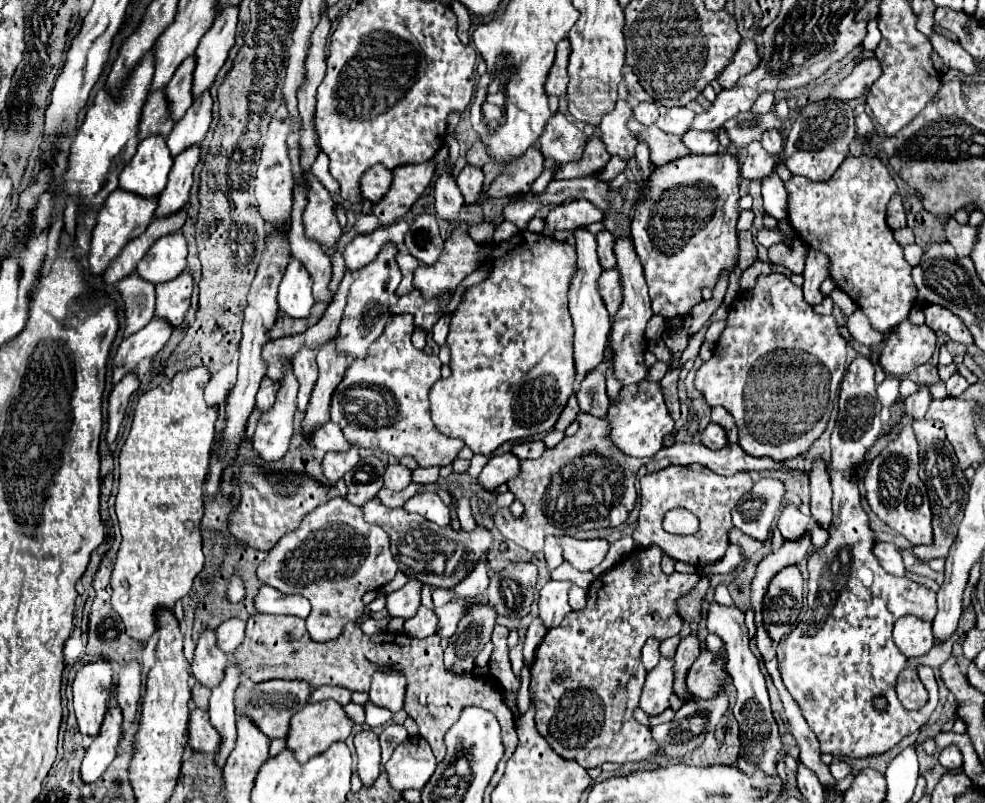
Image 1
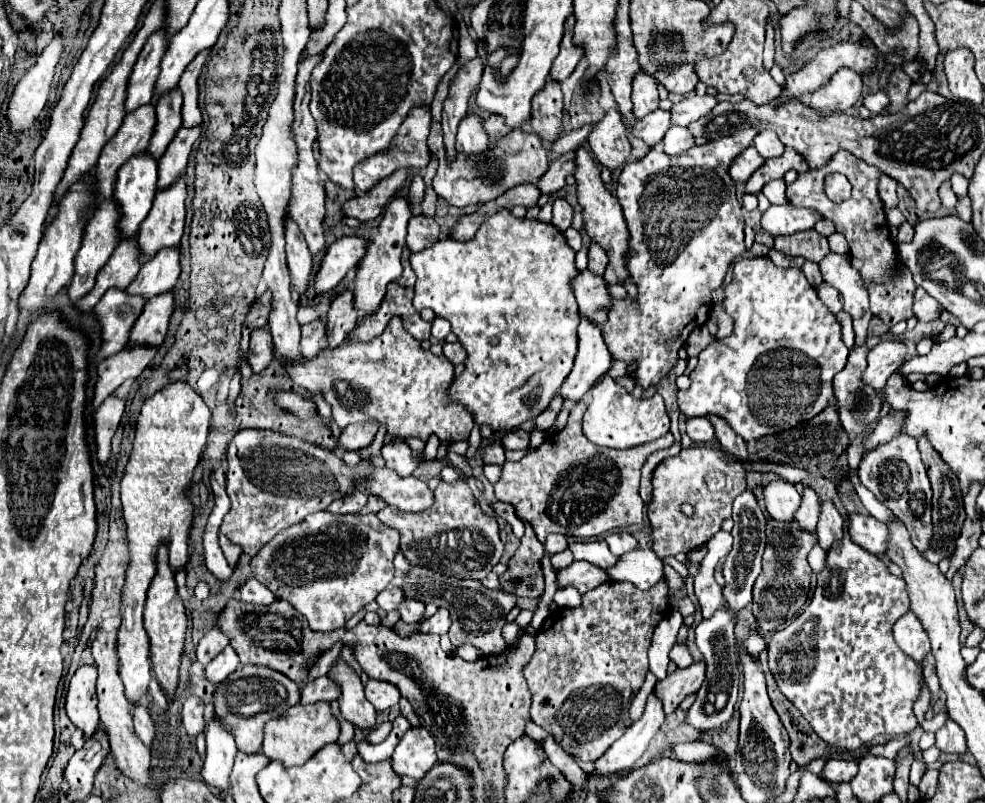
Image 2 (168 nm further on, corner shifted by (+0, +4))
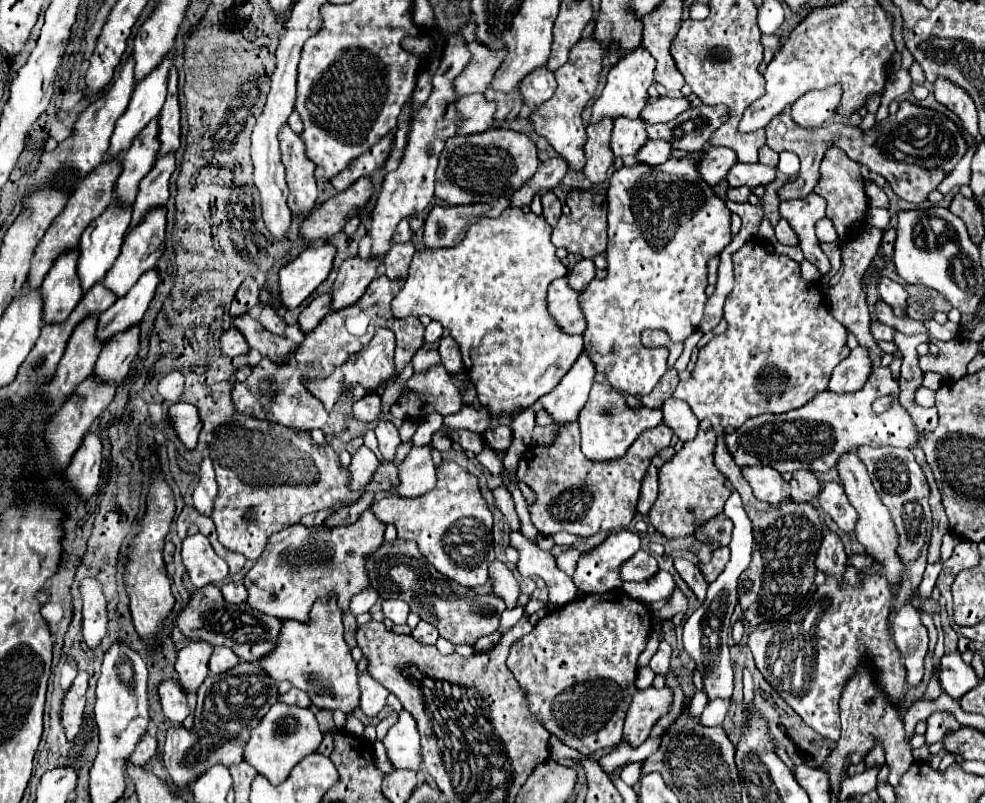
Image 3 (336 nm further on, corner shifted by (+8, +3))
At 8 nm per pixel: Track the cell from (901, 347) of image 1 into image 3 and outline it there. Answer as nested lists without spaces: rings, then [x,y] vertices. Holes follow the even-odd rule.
[[[859,345],[833,371],[831,381],[829,381],[829,391],[853,393],[865,385],[871,371],[873,371],[873,361],[869,357],[869,351]]]

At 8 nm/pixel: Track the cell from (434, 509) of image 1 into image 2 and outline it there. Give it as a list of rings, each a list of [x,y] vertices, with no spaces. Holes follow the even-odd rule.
[[[239,430],[227,448],[227,492],[231,510],[223,518],[221,532],[233,544],[239,544],[245,554],[255,556],[277,532],[305,520],[307,514],[327,510],[333,500],[347,496],[359,484],[365,484],[371,496],[379,496],[401,510],[419,512],[433,504],[433,492],[415,476],[401,478],[397,472],[373,468],[369,462],[359,462],[355,468],[349,468],[333,450],[303,438],[273,430]]]

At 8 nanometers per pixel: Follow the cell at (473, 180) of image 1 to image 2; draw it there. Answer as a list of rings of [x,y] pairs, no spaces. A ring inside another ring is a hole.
[[[465,114],[465,118],[459,124],[457,142],[455,146],[459,152],[485,152],[489,146],[489,136],[485,136],[483,118],[479,114]]]

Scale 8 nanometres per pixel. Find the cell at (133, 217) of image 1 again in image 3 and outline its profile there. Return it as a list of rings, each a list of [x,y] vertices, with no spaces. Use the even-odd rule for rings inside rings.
[[[69,249],[57,257],[45,281],[41,293],[45,293],[45,321],[65,321],[75,305],[81,301],[81,281],[77,275],[79,249]]]

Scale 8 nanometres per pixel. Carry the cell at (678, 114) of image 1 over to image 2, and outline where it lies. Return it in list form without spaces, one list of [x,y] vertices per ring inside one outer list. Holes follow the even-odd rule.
[[[657,110],[657,112],[651,112],[645,118],[641,118],[631,128],[631,134],[635,138],[643,140],[649,148],[653,148],[655,144],[659,144],[663,140],[669,126],[671,126],[671,114],[667,110]]]

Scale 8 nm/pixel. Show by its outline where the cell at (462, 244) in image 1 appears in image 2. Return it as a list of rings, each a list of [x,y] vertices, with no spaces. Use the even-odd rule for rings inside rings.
[[[501,210],[501,212],[493,214],[493,216],[489,216],[481,224],[481,228],[477,230],[475,238],[471,238],[467,242],[445,238],[445,240],[439,240],[437,244],[425,248],[425,252],[411,254],[411,266],[413,266],[413,270],[417,274],[413,308],[417,308],[417,312],[421,312],[423,308],[431,308],[437,316],[449,320],[453,332],[457,334],[459,342],[467,350],[465,372],[459,378],[455,378],[453,388],[449,390],[451,398],[461,402],[463,406],[467,406],[467,410],[473,414],[477,424],[489,424],[495,432],[513,430],[519,424],[523,424],[525,420],[533,420],[537,414],[541,414],[549,406],[551,398],[559,392],[563,380],[569,376],[569,372],[573,368],[575,354],[577,354],[577,324],[579,324],[581,318],[579,318],[579,310],[577,310],[579,306],[577,306],[573,290],[571,290],[571,280],[579,272],[575,268],[575,252],[565,242],[565,236],[553,224],[545,224],[545,222],[539,222],[539,220],[527,220],[527,218],[515,218],[509,210]]]

